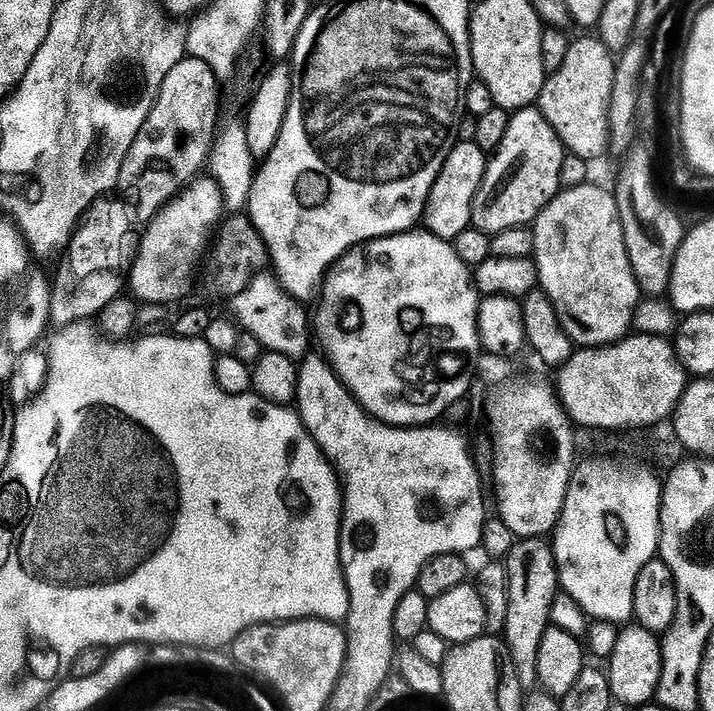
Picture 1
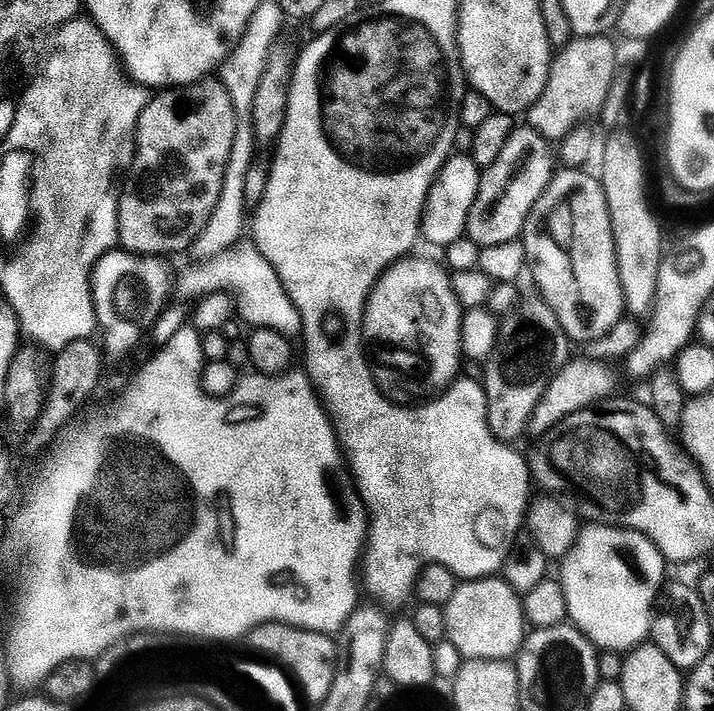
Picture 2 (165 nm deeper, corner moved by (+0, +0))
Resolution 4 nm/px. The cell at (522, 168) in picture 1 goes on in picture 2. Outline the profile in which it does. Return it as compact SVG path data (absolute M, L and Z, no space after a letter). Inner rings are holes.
M530 126L517 127L510 142L506 142L506 150L502 150L498 162L481 175L478 198L470 210L466 235L481 248L521 239L528 215L554 175L552 160L554 164L554 148L549 141Z

